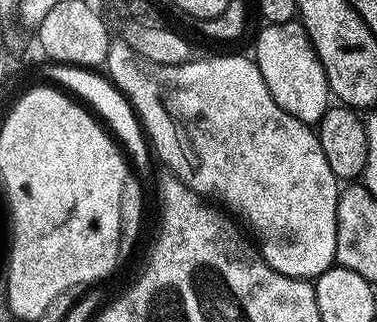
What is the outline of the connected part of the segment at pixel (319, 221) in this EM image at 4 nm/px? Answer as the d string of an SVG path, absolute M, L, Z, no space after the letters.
M112 39L108 43L106 76L124 93L125 99L132 105L159 164L161 161L168 168L165 170L171 176L177 177L186 187L193 189L199 197L212 203L219 203L233 218L239 219L245 226L248 224L256 232L255 244L259 248L261 257L271 269L287 277L315 279L322 276L327 269L333 268L336 259L336 228L338 227L338 199L342 188L341 182L336 180L334 171L330 171L330 163L326 163L326 154L322 151L322 143L317 130L311 125L294 119L294 115L282 111L282 107L274 103L274 95L270 95L270 87L266 87L260 69L251 56L204 57L201 61L193 59L181 65L159 65L140 55L127 39L120 39L120 41Z

